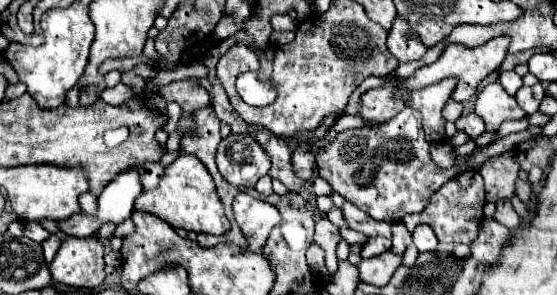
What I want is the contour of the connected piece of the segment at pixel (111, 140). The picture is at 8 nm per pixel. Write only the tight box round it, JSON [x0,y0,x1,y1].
[105,127,129,149]

